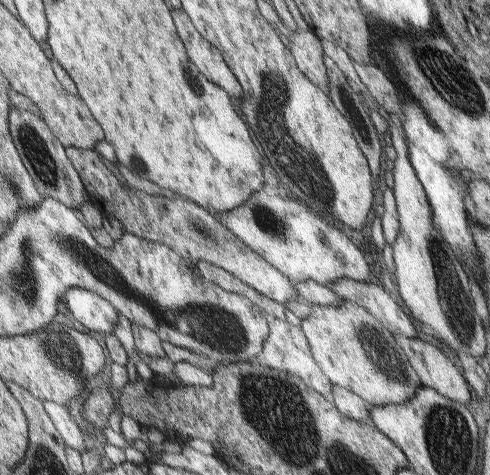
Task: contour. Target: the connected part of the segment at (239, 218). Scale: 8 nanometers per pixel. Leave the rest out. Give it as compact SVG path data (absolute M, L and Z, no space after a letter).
M263 189L256 192L256 196L252 194L240 207L215 215L234 236L238 236L290 282L312 280L327 287L340 279L370 282L368 262L352 240L297 199L282 198L276 191Z

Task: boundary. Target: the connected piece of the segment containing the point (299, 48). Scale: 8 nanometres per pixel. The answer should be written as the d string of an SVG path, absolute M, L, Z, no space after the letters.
M298 29L291 33L290 39L289 41L286 39L286 43L298 69L329 96L327 92L328 76L323 64L324 52L320 39L311 30L304 32Z

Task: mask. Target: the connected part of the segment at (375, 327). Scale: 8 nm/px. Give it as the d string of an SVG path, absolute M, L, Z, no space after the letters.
M344 302L338 306L310 308L307 318L301 320L302 332L310 345L310 352L333 385L340 385L360 396L368 405L404 403L421 387L420 376L412 368L406 352L387 324L368 312L360 304Z

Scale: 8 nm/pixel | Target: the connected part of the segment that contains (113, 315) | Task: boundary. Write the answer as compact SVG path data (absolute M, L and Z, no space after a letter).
M71 288L65 292L67 314L91 332L115 332L120 312L109 300L88 289Z

